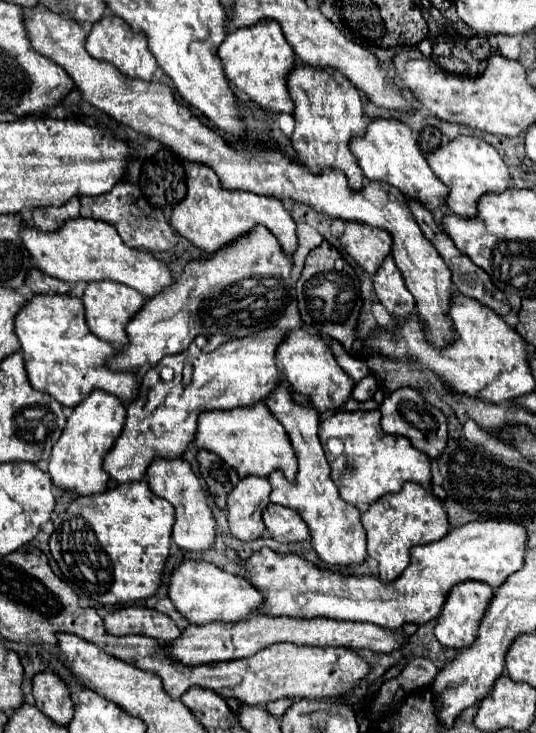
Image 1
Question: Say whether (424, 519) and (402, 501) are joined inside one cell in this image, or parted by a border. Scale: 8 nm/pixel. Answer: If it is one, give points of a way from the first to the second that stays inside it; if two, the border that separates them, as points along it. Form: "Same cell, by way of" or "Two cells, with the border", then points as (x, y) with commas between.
Same cell, by way of (416, 506)

